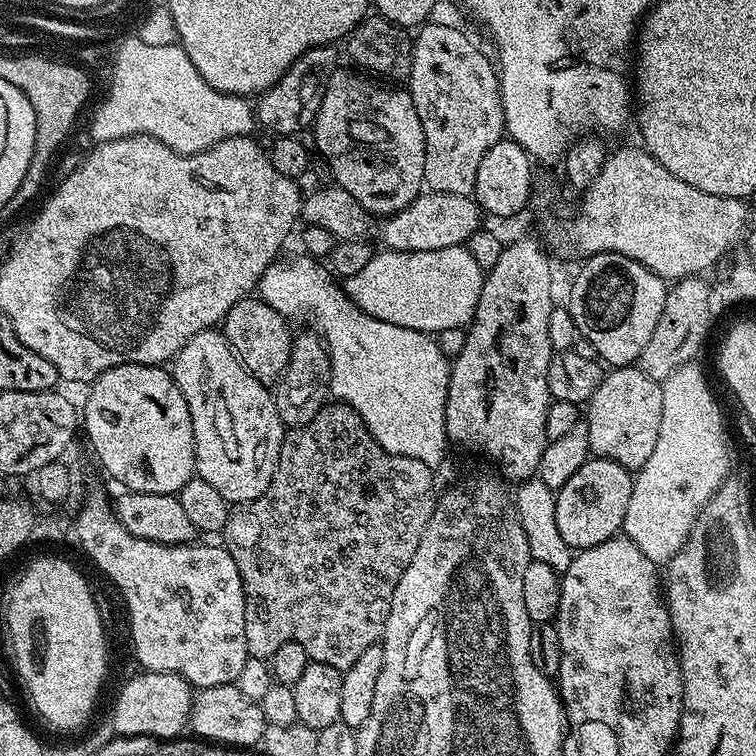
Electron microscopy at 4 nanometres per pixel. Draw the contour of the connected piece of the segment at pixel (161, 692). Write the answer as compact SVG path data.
M165 672L139 673L132 676L120 688L116 696L116 705L112 708L112 732L118 736L158 736L176 738L183 728L187 729L192 714L194 689L178 674Z

